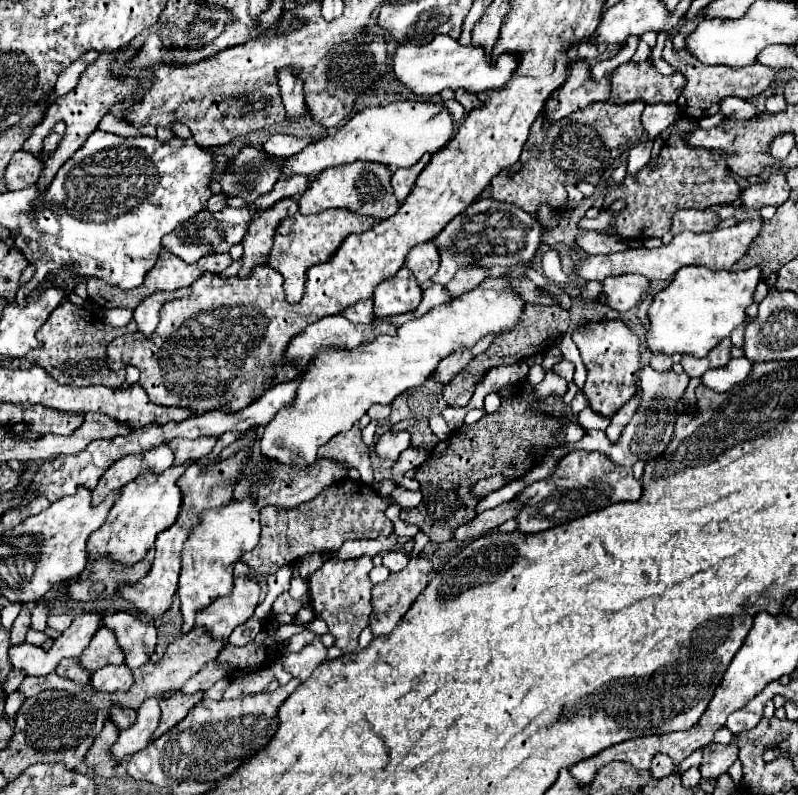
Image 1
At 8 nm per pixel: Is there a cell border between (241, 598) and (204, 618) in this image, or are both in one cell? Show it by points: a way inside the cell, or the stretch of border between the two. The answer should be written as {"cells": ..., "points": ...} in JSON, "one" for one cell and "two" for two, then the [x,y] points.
{"cells":"one","points":[[225,612]]}

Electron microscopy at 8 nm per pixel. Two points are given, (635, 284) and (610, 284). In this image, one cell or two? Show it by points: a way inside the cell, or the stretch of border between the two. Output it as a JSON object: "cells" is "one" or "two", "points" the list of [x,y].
{"cells":"one","points":[[623,289]]}

